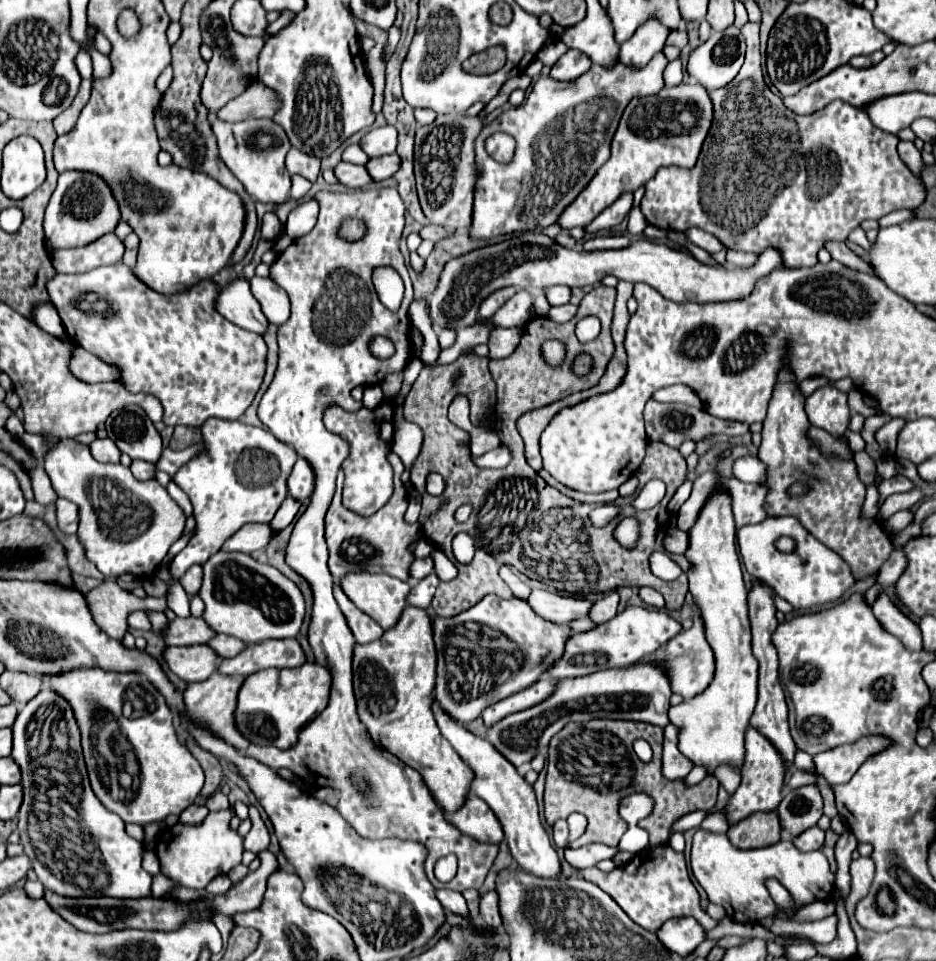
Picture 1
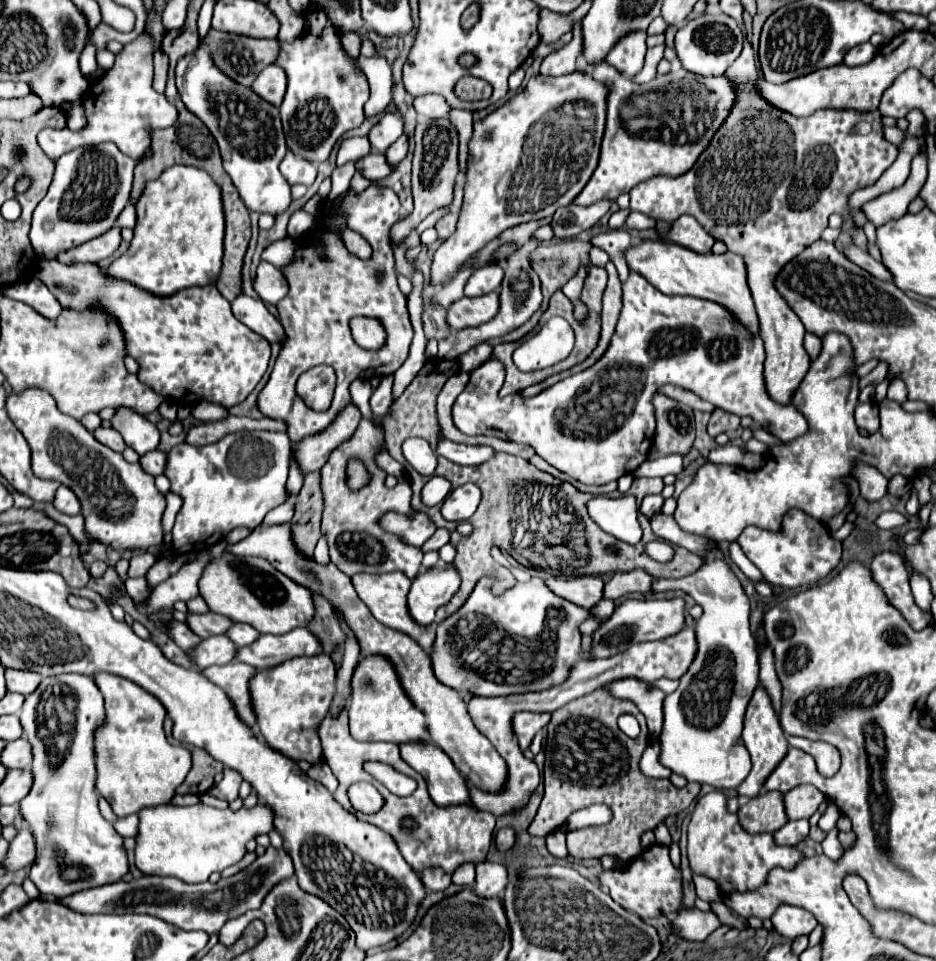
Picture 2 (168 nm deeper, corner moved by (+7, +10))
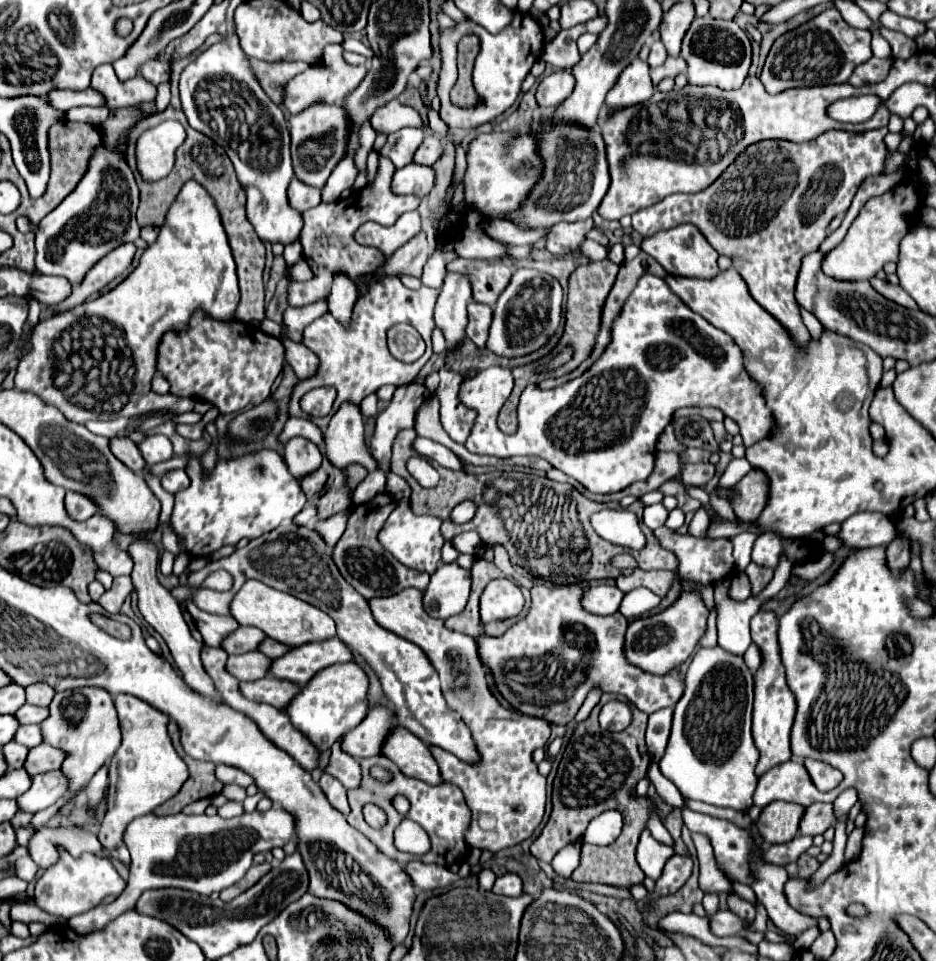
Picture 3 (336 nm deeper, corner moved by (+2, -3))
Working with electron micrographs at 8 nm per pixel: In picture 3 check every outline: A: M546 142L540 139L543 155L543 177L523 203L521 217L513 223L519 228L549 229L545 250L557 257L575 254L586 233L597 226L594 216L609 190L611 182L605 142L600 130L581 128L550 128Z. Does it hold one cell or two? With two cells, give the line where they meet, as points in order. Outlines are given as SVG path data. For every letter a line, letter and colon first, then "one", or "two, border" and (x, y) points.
A: two, border (593, 217), (590, 216), (571, 222), (560, 221), (548, 228)

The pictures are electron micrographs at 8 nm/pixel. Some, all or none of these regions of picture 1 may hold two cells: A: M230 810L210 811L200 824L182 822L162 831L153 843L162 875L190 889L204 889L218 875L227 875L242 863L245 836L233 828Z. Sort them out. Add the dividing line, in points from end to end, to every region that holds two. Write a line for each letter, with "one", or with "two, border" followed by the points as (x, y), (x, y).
A: one

